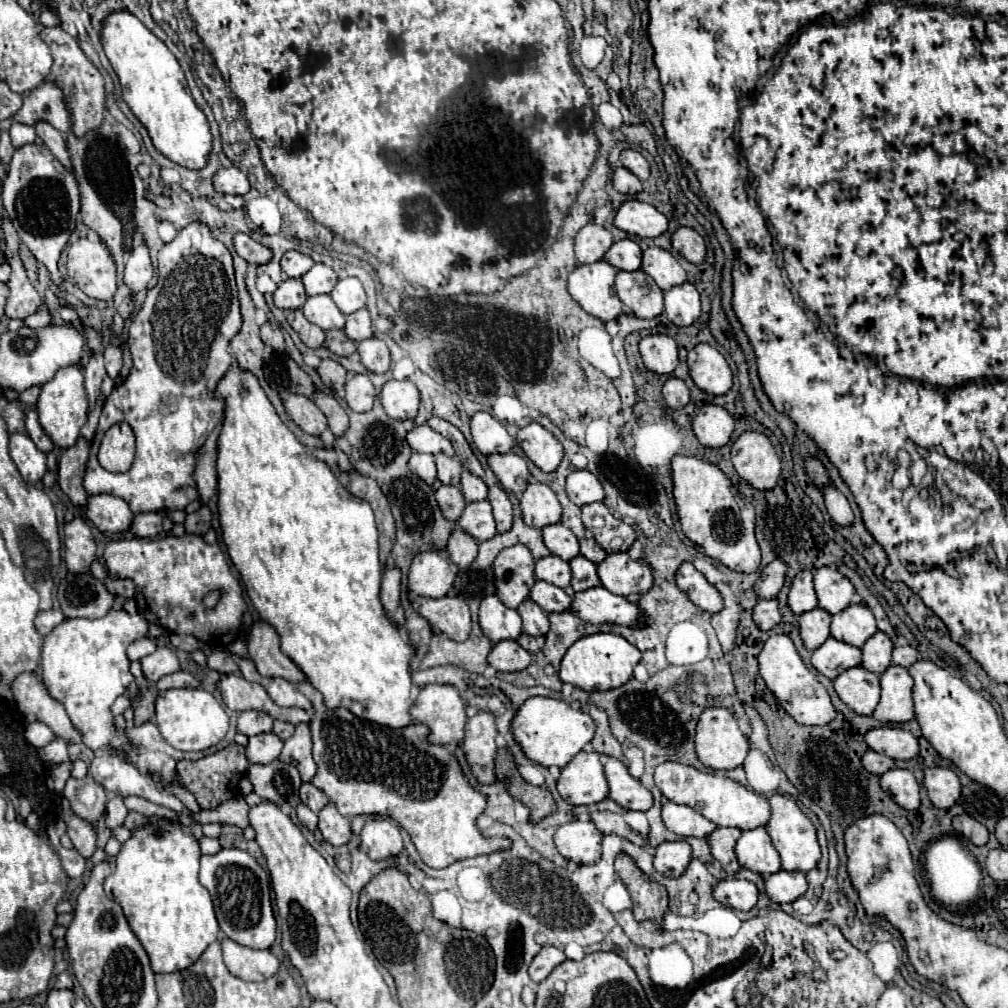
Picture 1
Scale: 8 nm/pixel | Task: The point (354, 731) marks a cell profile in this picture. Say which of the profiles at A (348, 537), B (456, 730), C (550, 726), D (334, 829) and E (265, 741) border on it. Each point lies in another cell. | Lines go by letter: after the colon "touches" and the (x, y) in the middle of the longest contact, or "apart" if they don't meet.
A: touches (352, 711)
B: touches (428, 733)
C: apart
D: touches (339, 811)
E: apart

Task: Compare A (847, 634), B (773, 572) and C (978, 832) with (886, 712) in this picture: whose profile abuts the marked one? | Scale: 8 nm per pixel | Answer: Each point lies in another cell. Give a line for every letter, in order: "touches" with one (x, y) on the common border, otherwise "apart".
A: apart
B: apart
C: apart

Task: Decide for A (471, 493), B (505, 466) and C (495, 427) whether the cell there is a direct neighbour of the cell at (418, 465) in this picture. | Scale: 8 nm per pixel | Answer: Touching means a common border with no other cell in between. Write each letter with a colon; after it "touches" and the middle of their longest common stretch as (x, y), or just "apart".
A: apart
B: apart
C: apart

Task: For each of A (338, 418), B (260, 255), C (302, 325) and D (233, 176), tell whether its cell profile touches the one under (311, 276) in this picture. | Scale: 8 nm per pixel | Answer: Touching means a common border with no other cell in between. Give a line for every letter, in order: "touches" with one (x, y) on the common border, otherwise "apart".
A: apart
B: apart
C: apart
D: apart

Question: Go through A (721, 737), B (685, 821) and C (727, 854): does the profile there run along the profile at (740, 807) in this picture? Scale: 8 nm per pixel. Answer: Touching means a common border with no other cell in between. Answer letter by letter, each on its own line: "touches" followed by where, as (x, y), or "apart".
A: touches (716, 771)
B: touches (693, 809)
C: touches (730, 826)

